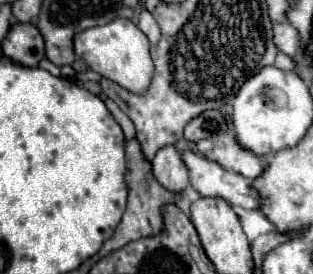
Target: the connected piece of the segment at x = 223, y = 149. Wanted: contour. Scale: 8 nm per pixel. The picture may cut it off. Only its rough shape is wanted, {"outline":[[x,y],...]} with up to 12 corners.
{"outline":[[227,134],[197,142],[201,156],[251,180],[269,164]]}

